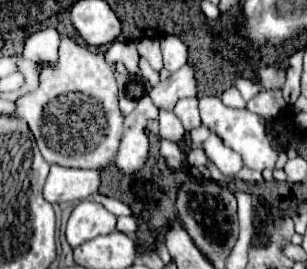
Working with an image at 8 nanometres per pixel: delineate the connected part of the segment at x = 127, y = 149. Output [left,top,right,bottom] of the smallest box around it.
[115,94,157,176]

